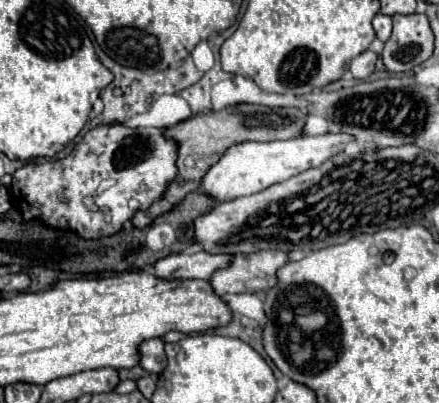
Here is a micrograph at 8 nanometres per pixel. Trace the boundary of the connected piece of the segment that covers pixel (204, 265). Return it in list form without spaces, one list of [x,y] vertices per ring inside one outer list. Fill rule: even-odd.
[[[192,244],[182,251],[160,259],[155,264],[155,276],[163,280],[171,278],[201,278],[209,280],[213,272],[227,268],[233,256],[213,256],[199,244]]]

